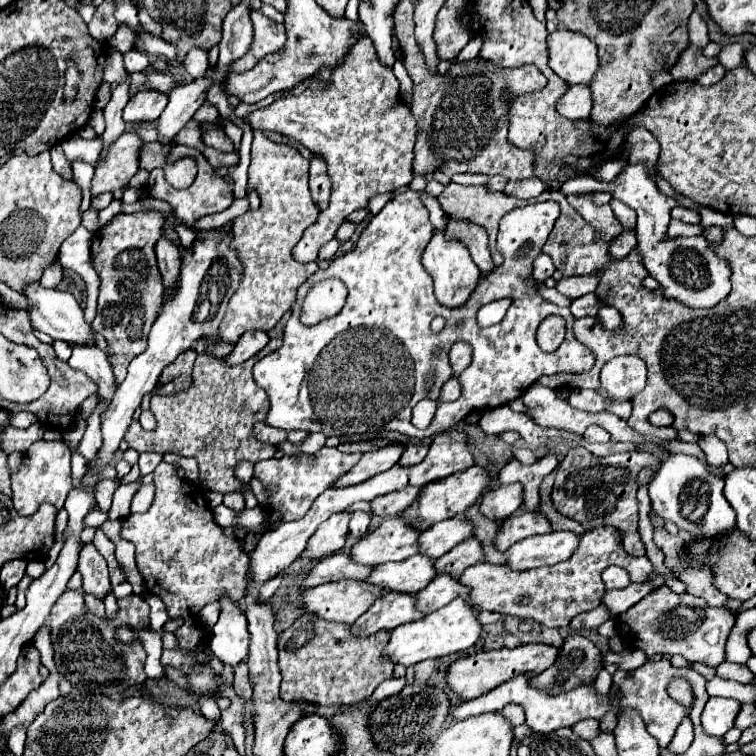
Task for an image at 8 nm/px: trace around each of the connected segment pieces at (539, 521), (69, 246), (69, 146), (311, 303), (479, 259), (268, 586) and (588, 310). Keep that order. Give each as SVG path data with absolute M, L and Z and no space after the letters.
M516 512L506 520L502 520L494 536L494 546L496 550L504 552L518 540L524 540L536 534L548 534L548 532L552 532L552 526L542 512Z
M78 226L76 232L62 242L58 252L58 260L62 268L68 268L80 274L82 280L86 282L88 300L86 300L84 312L86 312L88 324L92 324L96 316L96 298L98 298L98 286L100 286L100 278L90 262L90 240L92 240L92 232L88 232L84 226Z
M72 134L72 138L66 138L62 142L62 148L64 148L66 158L70 162L84 160L84 162L94 164L100 158L100 152L102 152L102 138L96 136L94 140L84 140L78 134Z
M322 280L314 284L302 304L302 324L312 326L322 322L324 318L336 316L346 302L348 290L338 280Z
M450 218L448 226L446 226L446 240L460 240L470 250L474 264L482 272L492 272L496 268L496 264L490 258L486 232L480 226L472 224L472 222L464 222L464 220L458 222L456 218Z
M276 576L276 578L272 578L270 582L264 582L264 586L260 588L260 594L258 594L258 602L262 604L262 602L268 602L270 598L272 598L272 594L278 590L278 586L280 586L280 582L282 582L282 576Z
M586 294L582 298L576 298L570 310L574 318L584 318L584 316L596 316L596 310L600 310L600 306L606 306L606 302L600 302L596 294Z

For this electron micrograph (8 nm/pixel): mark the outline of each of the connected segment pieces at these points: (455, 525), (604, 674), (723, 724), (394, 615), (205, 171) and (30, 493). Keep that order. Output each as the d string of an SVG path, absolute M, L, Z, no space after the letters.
M460 516L448 518L444 522L434 524L432 528L420 532L420 554L436 560L456 544L468 540L472 536L472 524L462 520Z
M602 667L602 670L598 673L598 677L595 680L594 686L596 692L600 695L606 695L612 685L612 676L607 670Z
M710 698L702 712L702 728L708 736L722 738L736 720L740 712L740 702L732 698Z
M386 592L352 624L352 636L368 638L380 630L390 632L400 624L414 622L420 618L424 618L424 614L416 610L412 594Z
M174 144L174 146L170 148L170 152L166 154L166 162L172 164L172 162L176 162L176 160L182 158L182 156L192 156L192 158L196 160L196 164L198 164L198 176L196 176L194 184L192 184L190 188L186 188L186 190L176 190L176 188L172 188L172 186L164 180L162 168L156 168L156 170L150 172L148 190L150 190L150 194L152 194L154 198L166 200L166 202L174 208L176 220L178 220L180 224L184 224L186 228L190 228L192 232L196 232L196 238L198 238L198 230L194 228L196 220L202 218L202 216L210 216L210 214L216 214L216 212L222 212L222 210L230 208L234 196L232 196L232 186L230 186L230 182L224 180L224 178L220 178L220 176L214 172L214 168L208 164L208 160L206 160L198 150L188 148L188 146L182 146L182 144Z
M46 440L34 442L26 450L18 472L12 474L12 492L14 492L12 502L22 516L32 516L44 502L50 502L56 508L62 508L70 490L72 490L70 450L68 446L64 446L64 442L46 442Z

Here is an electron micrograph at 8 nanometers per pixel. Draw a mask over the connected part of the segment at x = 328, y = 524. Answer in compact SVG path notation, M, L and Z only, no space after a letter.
M346 512L332 514L326 522L322 522L318 526L316 534L312 534L312 538L308 540L308 546L306 546L304 554L300 554L300 558L320 560L324 556L334 554L336 550L342 550L344 542L346 542L346 534L348 534L348 520L350 520L350 514L346 514Z

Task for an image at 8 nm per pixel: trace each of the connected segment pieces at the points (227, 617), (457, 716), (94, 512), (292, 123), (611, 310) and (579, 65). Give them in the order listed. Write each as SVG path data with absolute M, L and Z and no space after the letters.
M222 596L220 604L222 604L222 614L216 626L212 628L210 650L224 664L238 666L248 658L248 642L250 642L248 622L240 606L232 602L228 596Z
M516 676L510 682L504 682L502 686L494 688L488 694L484 694L482 698L462 702L458 708L452 710L452 718L458 722L458 720L464 720L468 716L478 716L478 714L486 714L486 712L500 712L506 704L522 706L524 714L526 714L528 728L536 734L548 734L552 730L572 726L572 724L580 722L580 720L586 720L586 718L598 718L600 720L606 714L606 710L610 706L610 700L608 700L608 696L598 696L594 692L594 686L578 686L572 692L564 692L564 694L558 694L558 696L548 696L546 692L530 688L530 678L528 676Z
M98 504L88 512L88 516L84 518L84 524L86 526L92 526L92 528L98 528L98 526L102 526L104 522L108 520L108 512L102 512L100 508L98 508Z
M370 38L358 42L350 50L350 54L344 58L344 62L334 68L328 80L320 80L318 76L314 76L310 86L302 94L280 98L272 106L252 112L248 122L252 124L254 130L276 130L276 132L296 138L310 152L324 158L328 166L328 176L332 176L330 206L324 212L320 212L320 218L316 218L316 222L308 226L308 230L304 230L300 242L292 250L292 256L296 256L298 262L314 262L318 258L318 250L328 240L334 238L334 232L344 222L344 218L356 208L366 208L370 196L394 192L396 188L408 186L408 182L414 176L412 174L412 158L414 158L412 150L414 150L414 140L416 140L416 120L410 108L400 100L400 84L394 72L380 64Z
M606 306L600 310L598 314L598 322L606 328L606 330L616 330L622 324L622 314L614 308L614 306Z
M558 28L548 34L548 66L566 84L588 84L598 70L596 44L582 34Z

